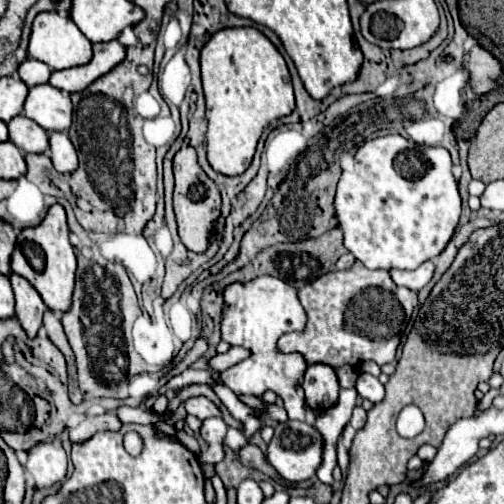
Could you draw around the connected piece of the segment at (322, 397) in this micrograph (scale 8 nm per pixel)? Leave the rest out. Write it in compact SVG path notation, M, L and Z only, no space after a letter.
M309 365L301 387L305 391L305 403L313 411L331 409L337 403L339 381L329 365Z

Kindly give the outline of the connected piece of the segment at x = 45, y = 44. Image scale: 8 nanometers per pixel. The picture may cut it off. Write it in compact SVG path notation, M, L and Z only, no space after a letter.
M57 11L39 13L33 21L33 33L29 39L29 57L49 65L53 71L71 69L77 65L87 65L93 57L91 47L93 47L91 41L77 29L77 25L71 19L59 15Z

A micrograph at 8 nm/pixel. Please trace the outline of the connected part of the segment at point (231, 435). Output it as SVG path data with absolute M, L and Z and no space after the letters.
M229 429L227 431L227 437L225 437L225 445L227 447L231 447L233 451L239 451L241 447L245 447L249 441L247 441L247 437L243 435L243 431L239 431L239 429Z

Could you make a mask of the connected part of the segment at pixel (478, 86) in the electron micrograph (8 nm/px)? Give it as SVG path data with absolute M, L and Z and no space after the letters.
M475 45L467 55L467 71L471 75L471 87L477 95L485 95L495 89L497 77L503 73L501 61L497 61L487 49Z

